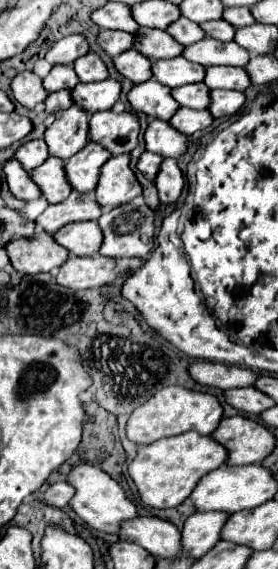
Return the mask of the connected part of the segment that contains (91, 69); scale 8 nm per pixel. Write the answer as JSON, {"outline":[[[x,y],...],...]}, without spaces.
{"outline":[[[87,53],[83,57],[79,57],[75,61],[75,73],[79,77],[81,83],[91,83],[91,81],[101,81],[101,79],[107,79],[109,73],[107,73],[107,67],[105,63],[99,59],[97,53]]]}

